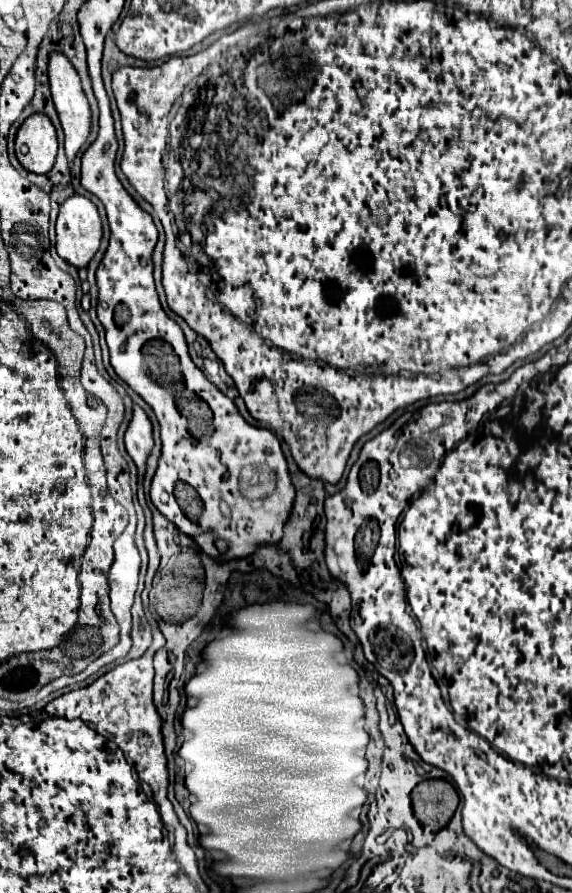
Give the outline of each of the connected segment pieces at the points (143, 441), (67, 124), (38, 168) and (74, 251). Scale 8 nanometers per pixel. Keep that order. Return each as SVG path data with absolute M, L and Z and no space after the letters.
M133 407L133 419L125 433L125 447L137 467L147 467L147 457L153 449L151 421L141 407Z
M53 53L51 59L49 59L49 83L51 83L53 103L55 103L55 109L57 109L61 127L63 127L63 133L65 133L65 155L67 155L67 161L73 163L73 159L79 153L81 145L89 137L89 131L91 131L91 109L89 109L87 97L85 97L85 93L81 89L79 75L75 73L75 69L67 61L67 57L61 55L61 53Z
M31 115L19 127L15 137L15 155L19 163L37 175L51 171L57 155L57 133L47 115Z
M71 195L61 205L61 211L57 217L57 243L55 243L57 255L77 269L87 267L101 245L101 237L103 237L103 227L101 227L101 217L97 213L95 203L83 195Z

